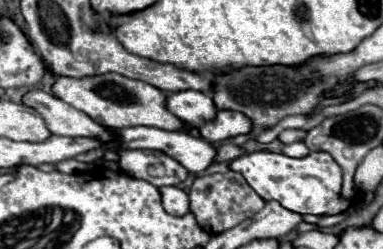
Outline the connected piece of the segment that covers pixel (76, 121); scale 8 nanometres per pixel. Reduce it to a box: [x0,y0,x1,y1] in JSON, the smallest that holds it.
[21,89,109,139]

